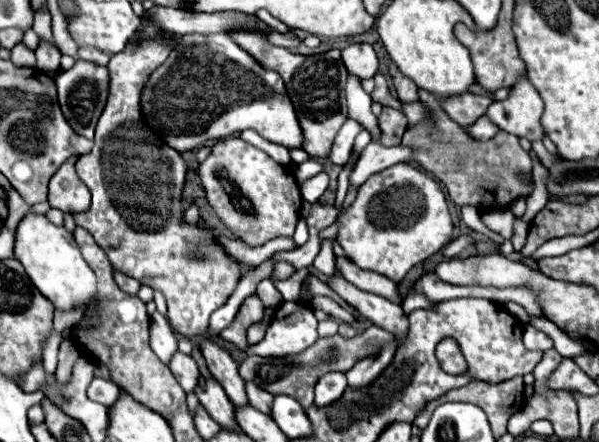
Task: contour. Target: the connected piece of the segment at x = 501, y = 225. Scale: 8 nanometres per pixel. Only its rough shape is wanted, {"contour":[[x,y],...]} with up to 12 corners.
{"contour":[[486,212],[482,222],[502,238],[512,238],[514,214]]}

